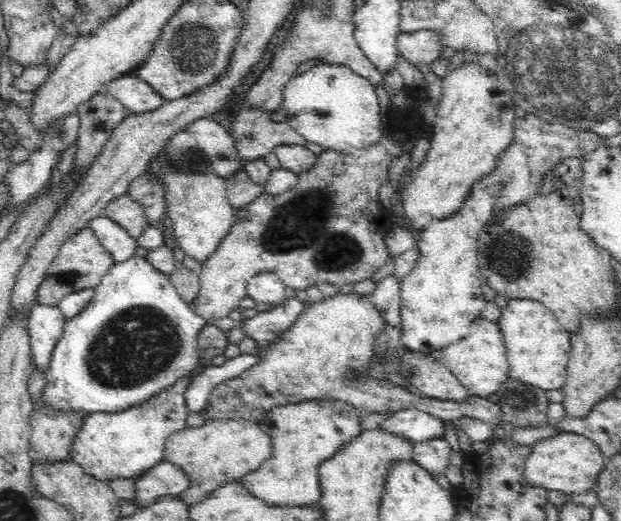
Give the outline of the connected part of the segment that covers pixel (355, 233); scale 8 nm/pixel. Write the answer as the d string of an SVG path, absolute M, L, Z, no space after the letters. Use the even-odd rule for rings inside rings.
M381 137L375 145L356 154L324 150L316 155L314 164L308 170L298 174L299 181L294 189L277 195L264 192L252 203L235 209L235 222L231 230L198 273L198 297L192 301L190 308L207 324L228 317L245 297L249 279L263 272L276 273L285 287L292 287L294 290L307 289L315 283L331 283L341 287L369 279L390 259L383 241L389 225L383 223L385 215L381 215L379 219L373 215L373 211L379 213L379 187L381 183L388 181L389 165L399 155L401 149L397 147L393 137Z

